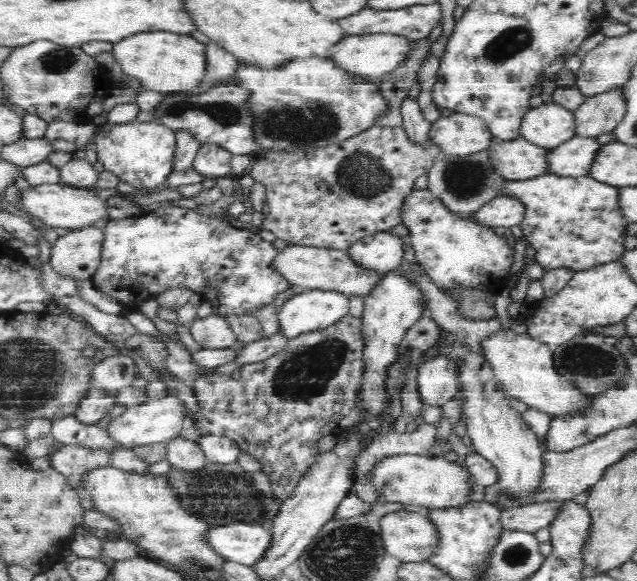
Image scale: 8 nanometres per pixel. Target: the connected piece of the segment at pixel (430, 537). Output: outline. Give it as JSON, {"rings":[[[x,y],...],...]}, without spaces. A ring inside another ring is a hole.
{"rings":[[[397,507],[394,512],[381,517],[380,527],[385,551],[402,562],[430,562],[430,557],[439,553],[442,544],[440,530],[428,511],[412,511],[410,508]]]}

